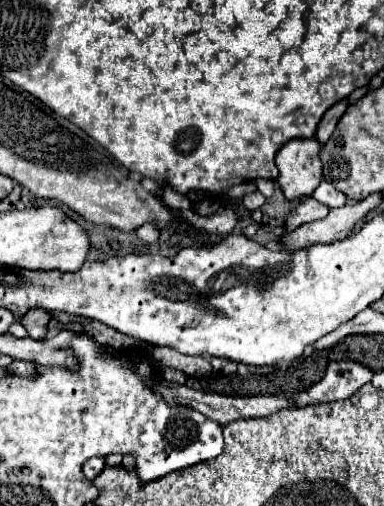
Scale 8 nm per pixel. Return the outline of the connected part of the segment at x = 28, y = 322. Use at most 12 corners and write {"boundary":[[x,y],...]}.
{"boundary":[[43,309],[23,315],[31,339],[43,341],[51,315]]}

